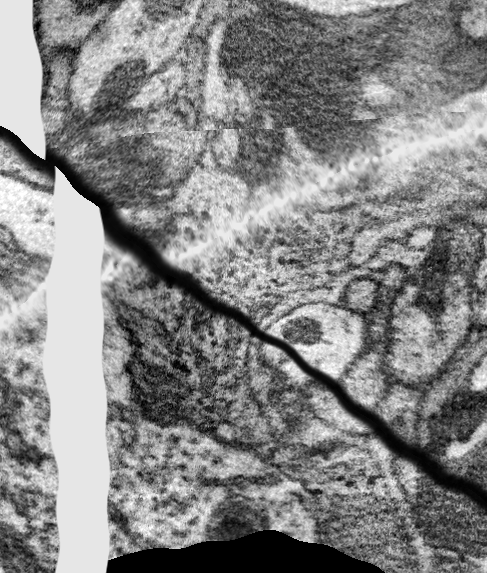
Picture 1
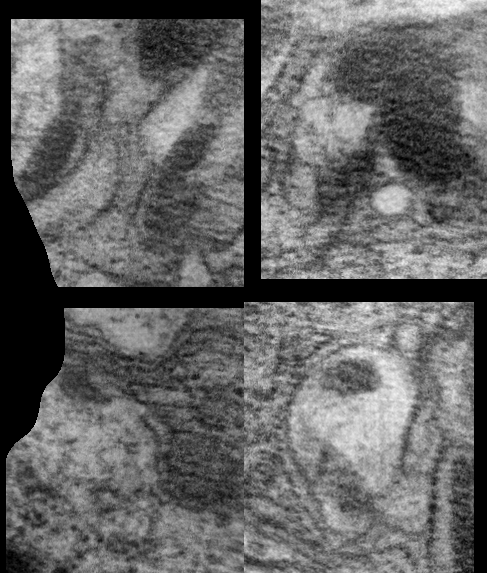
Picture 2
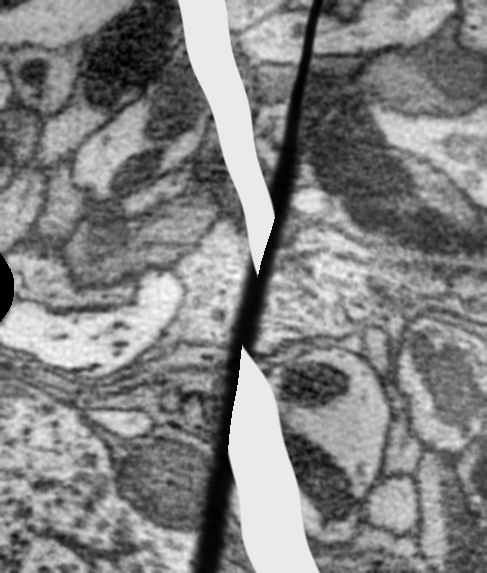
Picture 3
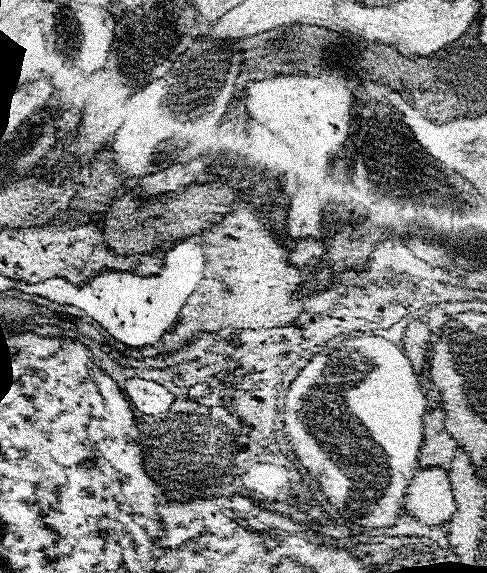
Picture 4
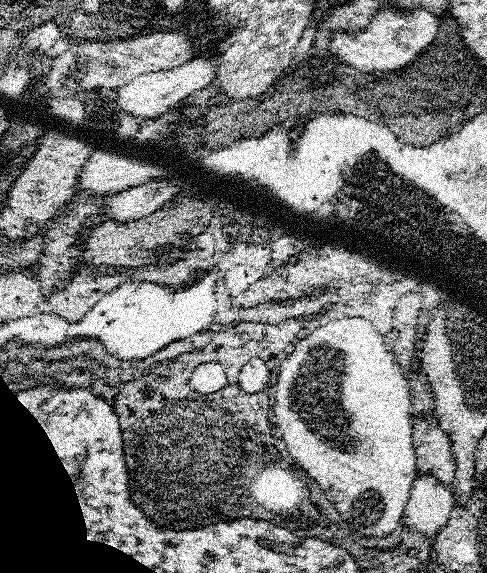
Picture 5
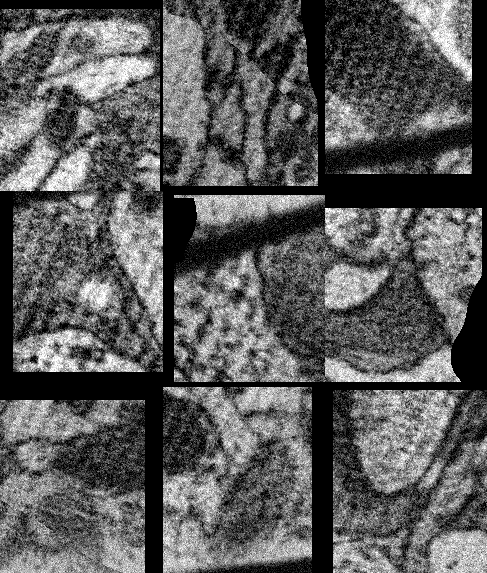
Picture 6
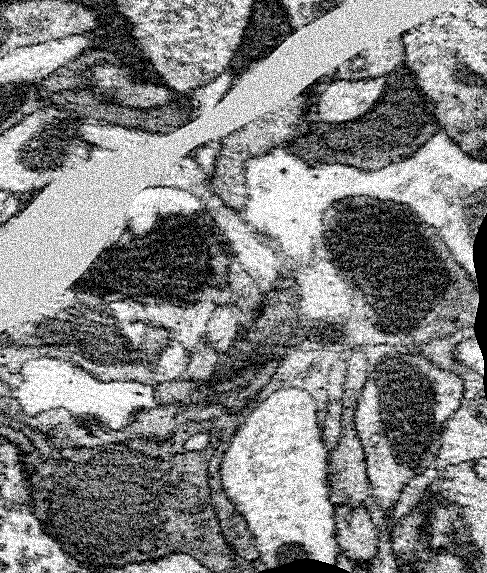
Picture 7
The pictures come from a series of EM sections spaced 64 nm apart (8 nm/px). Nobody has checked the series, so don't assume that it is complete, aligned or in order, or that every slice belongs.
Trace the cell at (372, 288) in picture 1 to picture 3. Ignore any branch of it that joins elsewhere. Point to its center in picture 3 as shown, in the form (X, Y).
(376, 349)

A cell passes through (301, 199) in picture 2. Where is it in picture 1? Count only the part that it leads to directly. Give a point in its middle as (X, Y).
(227, 143)

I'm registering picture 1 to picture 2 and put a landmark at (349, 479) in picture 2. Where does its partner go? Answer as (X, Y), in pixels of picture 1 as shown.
(295, 397)

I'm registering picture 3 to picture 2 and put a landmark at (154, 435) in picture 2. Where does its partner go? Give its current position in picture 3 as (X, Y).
(116, 439)

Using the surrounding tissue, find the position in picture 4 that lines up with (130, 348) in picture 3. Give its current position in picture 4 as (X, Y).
(153, 315)

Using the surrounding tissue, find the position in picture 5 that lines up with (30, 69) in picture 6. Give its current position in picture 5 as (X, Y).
(64, 91)

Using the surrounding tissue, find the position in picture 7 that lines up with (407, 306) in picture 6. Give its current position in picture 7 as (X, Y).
(404, 95)

